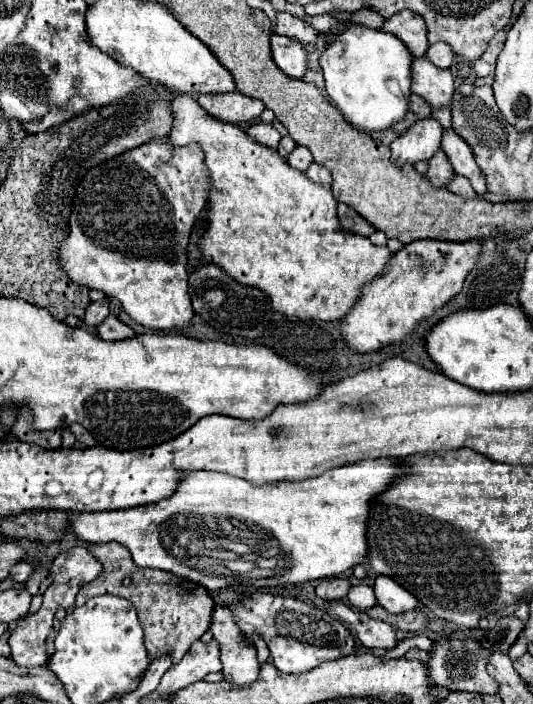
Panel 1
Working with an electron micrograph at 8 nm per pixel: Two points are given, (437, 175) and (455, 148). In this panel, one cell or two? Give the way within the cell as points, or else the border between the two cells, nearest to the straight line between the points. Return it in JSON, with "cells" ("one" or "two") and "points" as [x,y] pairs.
{"cells":"two","points":[[441,149],[446,153],[447,161],[450,161],[452,163],[452,166],[454,167],[454,170],[456,171],[457,175]]}

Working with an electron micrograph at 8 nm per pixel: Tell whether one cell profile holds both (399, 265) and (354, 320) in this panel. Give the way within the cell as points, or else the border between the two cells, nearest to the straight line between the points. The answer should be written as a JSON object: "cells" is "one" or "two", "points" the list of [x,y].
{"cells":"one","points":[[377,296]]}

